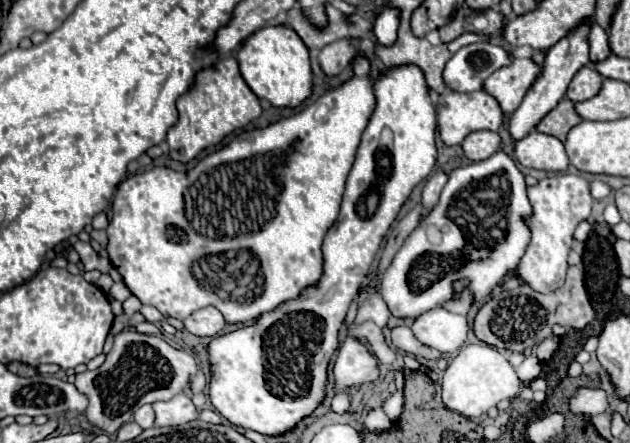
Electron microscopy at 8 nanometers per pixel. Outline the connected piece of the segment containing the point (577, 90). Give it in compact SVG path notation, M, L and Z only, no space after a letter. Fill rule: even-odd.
M583 66L571 80L569 90L567 90L567 98L573 102L581 102L581 100L589 100L593 96L597 96L599 88L603 84L603 78L597 70L591 70L591 66Z

